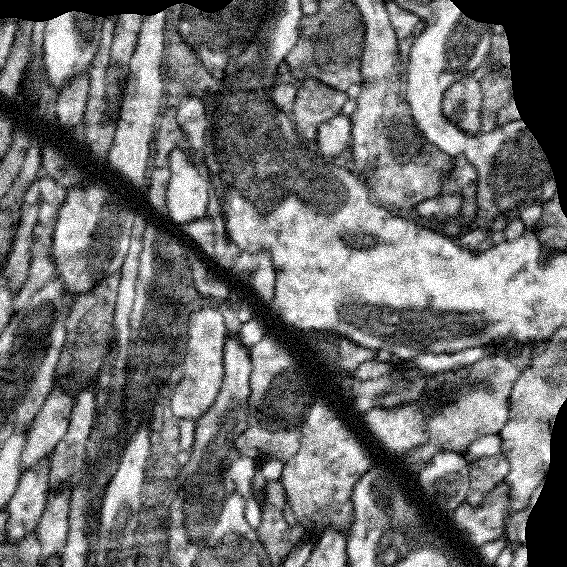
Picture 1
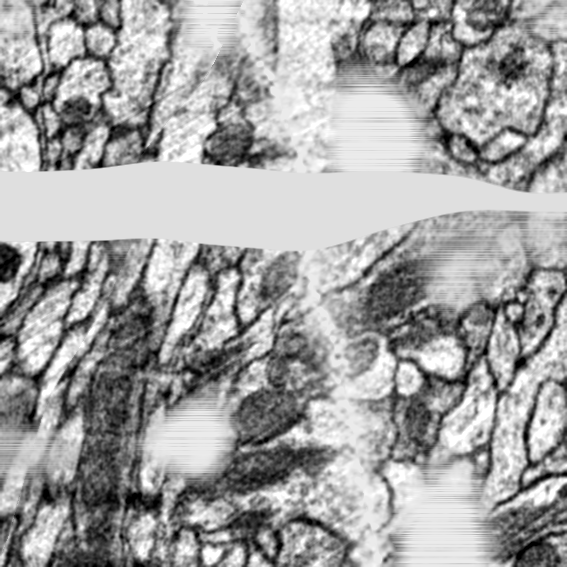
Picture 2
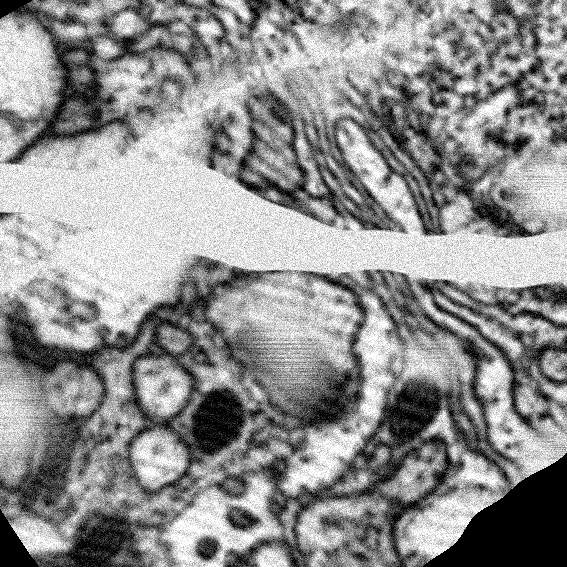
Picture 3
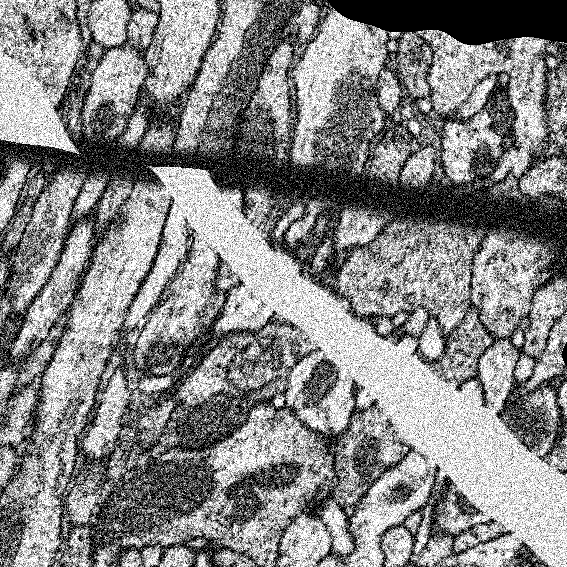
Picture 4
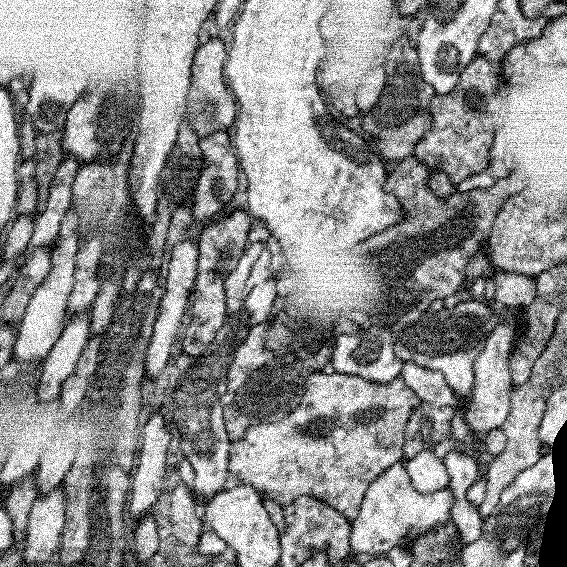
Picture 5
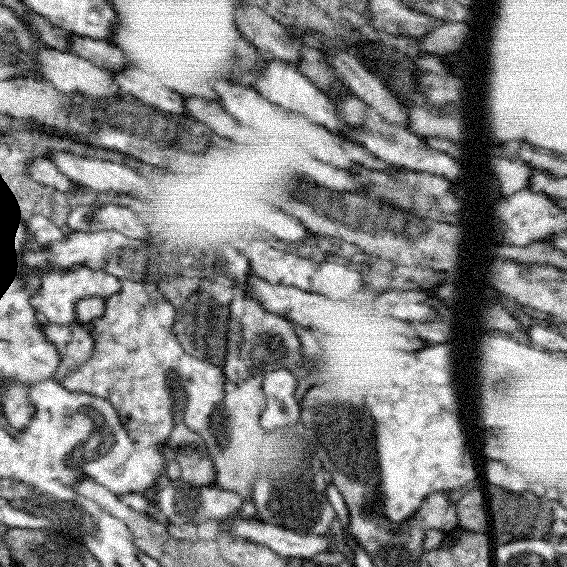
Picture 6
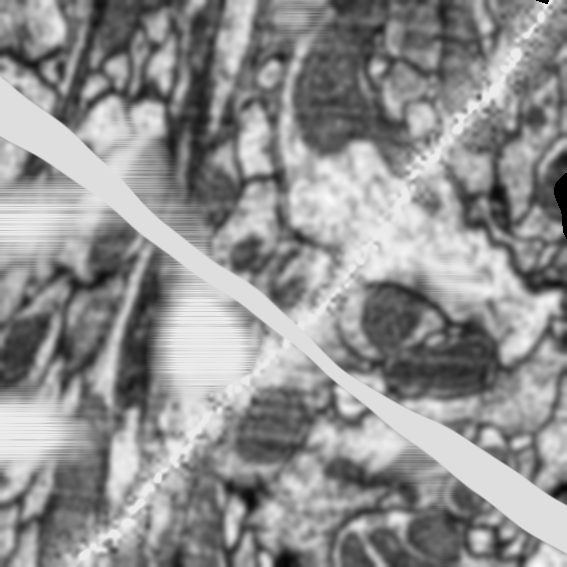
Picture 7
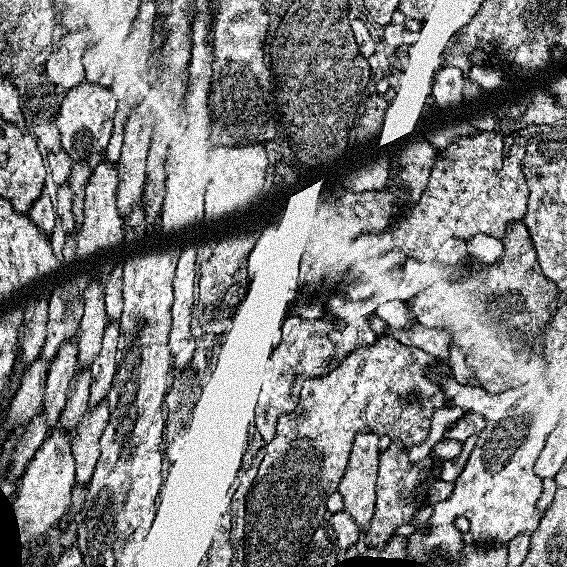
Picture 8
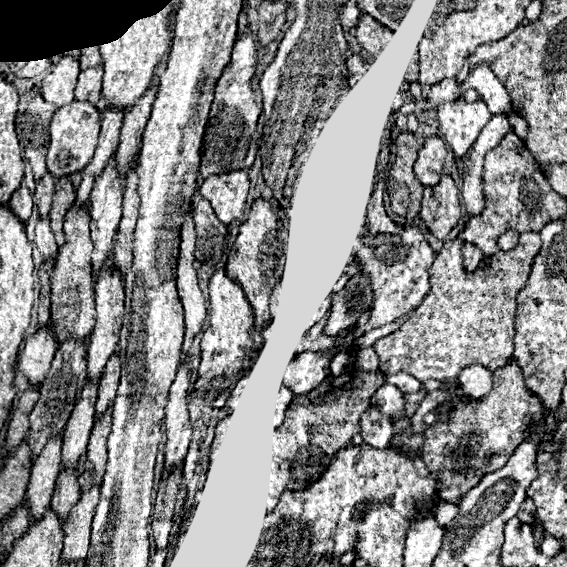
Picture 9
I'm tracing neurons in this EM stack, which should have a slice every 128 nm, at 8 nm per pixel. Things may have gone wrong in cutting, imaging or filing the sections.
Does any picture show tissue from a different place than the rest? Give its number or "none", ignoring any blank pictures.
3

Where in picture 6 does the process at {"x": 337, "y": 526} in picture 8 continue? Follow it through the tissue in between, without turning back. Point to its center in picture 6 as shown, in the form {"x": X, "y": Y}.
{"x": 120, "y": 220}

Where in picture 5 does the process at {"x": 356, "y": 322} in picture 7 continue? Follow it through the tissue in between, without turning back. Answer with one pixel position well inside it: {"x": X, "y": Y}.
{"x": 428, "y": 253}

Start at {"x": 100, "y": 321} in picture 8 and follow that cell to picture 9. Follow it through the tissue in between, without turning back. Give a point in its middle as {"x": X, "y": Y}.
{"x": 83, "y": 419}

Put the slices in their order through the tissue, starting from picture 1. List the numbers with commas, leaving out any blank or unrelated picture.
1, 7, 6, 5, 2, 4, 9, 8

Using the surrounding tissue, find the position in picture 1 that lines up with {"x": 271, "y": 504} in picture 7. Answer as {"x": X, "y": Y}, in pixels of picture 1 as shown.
{"x": 295, "y": 475}

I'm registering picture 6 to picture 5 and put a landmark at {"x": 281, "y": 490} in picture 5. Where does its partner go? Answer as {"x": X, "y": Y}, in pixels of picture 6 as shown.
{"x": 106, "y": 324}

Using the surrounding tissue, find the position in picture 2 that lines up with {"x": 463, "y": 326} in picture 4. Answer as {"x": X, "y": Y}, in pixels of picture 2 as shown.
{"x": 464, "y": 323}

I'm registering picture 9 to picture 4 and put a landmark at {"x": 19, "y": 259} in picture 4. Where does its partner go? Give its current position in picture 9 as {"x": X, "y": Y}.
{"x": 52, "y": 347}

